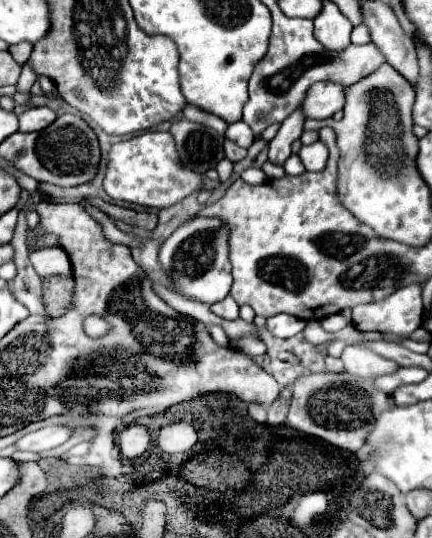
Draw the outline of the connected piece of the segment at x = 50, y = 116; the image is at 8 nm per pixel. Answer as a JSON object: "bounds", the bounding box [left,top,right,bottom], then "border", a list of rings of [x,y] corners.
{"bounds":[19,107,57,133],"border":[[[31,107],[19,117],[19,131],[21,133],[31,133],[31,131],[41,131],[49,127],[57,115],[49,107]]]}

